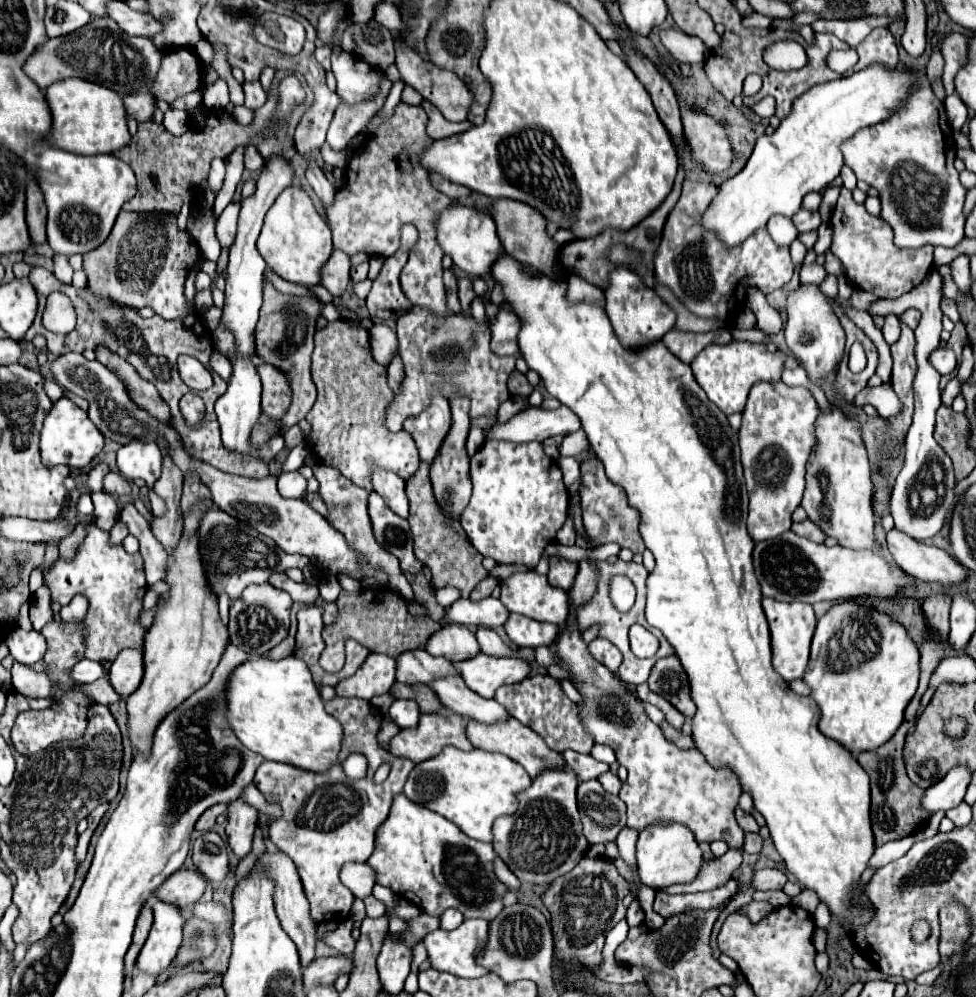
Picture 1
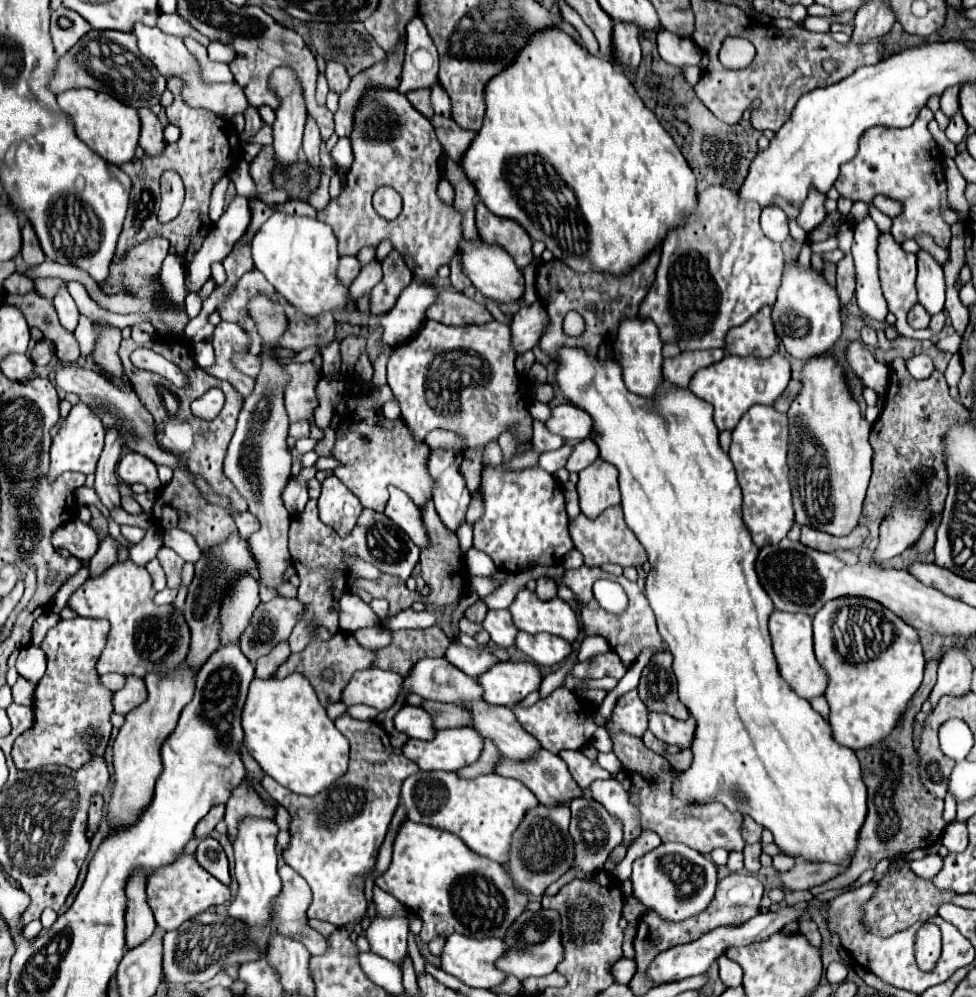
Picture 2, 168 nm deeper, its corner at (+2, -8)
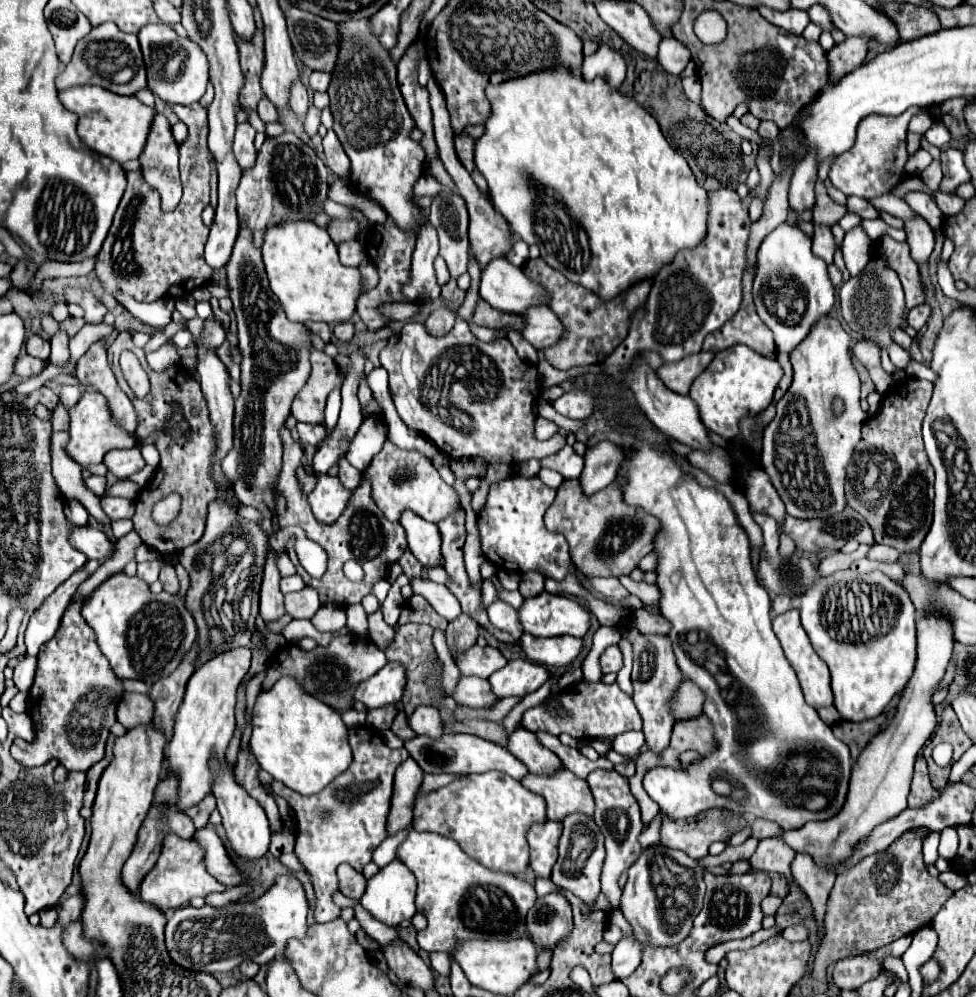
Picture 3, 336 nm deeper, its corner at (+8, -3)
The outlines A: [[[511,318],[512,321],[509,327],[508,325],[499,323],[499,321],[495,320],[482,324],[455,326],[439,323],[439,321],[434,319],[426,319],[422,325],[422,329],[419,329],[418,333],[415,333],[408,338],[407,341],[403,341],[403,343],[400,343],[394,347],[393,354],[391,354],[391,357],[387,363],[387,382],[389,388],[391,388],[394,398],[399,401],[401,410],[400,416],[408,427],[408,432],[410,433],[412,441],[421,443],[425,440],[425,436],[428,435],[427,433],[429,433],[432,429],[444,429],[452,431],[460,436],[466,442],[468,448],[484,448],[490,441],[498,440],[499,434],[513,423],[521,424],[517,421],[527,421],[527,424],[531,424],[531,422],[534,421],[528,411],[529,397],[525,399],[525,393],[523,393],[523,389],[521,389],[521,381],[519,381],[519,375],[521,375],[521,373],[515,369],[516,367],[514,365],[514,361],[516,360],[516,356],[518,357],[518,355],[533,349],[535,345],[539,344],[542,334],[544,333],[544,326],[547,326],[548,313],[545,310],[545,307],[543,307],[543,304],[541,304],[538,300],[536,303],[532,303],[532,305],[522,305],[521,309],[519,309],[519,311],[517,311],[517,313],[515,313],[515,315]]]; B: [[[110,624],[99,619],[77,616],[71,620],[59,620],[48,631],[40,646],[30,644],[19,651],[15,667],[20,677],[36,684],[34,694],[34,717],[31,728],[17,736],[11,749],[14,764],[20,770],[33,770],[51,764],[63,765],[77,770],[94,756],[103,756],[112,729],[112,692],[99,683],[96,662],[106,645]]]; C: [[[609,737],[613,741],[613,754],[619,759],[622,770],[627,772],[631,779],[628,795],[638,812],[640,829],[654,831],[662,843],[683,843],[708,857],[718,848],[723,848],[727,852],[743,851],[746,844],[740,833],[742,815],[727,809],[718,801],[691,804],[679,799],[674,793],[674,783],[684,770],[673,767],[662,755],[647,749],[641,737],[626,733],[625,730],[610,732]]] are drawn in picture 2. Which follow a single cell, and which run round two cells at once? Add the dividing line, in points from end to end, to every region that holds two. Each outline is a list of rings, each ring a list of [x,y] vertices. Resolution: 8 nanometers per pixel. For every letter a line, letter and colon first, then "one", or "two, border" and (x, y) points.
A: two, border (510, 326), (509, 342), (511, 350), (516, 355)
B: two, border (40, 646), (45, 655), (45, 670), (36, 684)
C: one

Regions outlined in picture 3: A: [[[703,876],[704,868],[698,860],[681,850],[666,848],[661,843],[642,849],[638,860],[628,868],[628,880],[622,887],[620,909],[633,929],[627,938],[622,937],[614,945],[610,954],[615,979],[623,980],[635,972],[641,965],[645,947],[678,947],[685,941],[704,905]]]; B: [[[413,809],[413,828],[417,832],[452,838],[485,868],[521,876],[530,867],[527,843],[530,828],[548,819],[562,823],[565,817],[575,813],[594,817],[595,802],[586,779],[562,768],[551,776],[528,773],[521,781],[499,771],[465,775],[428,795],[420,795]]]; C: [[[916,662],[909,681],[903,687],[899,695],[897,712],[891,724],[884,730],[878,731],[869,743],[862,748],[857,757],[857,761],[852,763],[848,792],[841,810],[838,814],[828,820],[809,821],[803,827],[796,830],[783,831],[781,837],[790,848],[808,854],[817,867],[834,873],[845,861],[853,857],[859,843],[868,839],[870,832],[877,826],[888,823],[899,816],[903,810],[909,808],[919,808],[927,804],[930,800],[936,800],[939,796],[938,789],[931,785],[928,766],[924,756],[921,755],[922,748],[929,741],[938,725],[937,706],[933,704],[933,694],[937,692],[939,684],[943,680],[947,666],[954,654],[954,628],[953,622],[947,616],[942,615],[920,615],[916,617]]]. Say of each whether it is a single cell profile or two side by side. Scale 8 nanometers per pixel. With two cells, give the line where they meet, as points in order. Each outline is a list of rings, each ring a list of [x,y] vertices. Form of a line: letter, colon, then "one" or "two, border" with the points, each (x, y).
A: one
B: two, border (519, 781), (545, 800), (547, 819)
C: two, border (920, 753), (913, 764), (913, 774), (907, 797), (908, 806)

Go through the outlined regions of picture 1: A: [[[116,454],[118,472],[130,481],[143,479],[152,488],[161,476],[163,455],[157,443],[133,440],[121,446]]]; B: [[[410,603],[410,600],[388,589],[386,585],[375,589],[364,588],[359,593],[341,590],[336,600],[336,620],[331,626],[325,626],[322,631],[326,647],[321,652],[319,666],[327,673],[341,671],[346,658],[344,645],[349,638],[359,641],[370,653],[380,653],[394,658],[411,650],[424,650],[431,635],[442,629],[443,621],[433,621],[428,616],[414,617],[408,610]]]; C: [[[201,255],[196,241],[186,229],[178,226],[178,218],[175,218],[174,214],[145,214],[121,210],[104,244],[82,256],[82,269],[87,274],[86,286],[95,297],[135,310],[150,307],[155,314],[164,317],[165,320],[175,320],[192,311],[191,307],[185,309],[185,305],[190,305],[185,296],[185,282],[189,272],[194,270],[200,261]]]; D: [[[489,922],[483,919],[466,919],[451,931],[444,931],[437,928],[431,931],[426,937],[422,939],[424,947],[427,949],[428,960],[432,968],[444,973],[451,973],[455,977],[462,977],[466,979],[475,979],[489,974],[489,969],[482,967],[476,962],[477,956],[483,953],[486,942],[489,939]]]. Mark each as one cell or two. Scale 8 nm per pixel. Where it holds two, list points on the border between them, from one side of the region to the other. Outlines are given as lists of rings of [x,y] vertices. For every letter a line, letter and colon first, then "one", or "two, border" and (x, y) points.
A: one
B: one
C: one
D: one

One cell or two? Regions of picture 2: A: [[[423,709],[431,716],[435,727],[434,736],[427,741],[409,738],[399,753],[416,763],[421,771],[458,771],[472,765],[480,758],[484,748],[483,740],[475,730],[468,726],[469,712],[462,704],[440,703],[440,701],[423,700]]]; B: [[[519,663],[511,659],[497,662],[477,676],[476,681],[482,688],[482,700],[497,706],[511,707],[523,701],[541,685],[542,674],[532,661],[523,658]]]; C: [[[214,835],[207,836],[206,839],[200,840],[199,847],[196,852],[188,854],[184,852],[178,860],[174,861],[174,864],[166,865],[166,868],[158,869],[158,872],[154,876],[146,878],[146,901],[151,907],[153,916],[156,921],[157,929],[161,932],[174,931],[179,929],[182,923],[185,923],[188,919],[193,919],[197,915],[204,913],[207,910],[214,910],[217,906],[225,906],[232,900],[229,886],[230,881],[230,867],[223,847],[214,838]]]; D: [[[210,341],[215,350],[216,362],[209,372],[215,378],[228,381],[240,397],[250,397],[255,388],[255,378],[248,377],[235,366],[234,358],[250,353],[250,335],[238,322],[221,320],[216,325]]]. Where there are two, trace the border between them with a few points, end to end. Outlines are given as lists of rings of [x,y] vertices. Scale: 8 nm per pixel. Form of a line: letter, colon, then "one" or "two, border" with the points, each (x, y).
A: two, border (467, 726), (439, 728), (436, 730)
B: one
C: two, border (194, 854), (194, 858), (208, 872), (227, 886)
D: one

